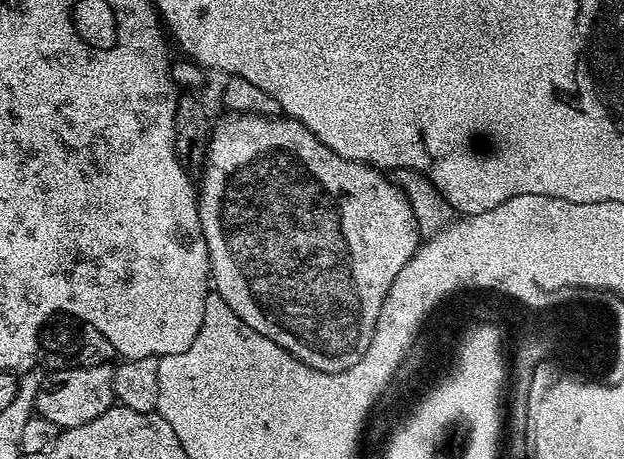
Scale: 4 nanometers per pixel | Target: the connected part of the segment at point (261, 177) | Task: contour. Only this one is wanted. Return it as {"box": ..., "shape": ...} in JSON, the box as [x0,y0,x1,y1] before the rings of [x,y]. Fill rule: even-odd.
{"box":[197,112,419,374],"shape":[[[229,112],[226,118],[216,119],[209,135],[209,147],[205,164],[199,171],[199,189],[197,190],[197,211],[203,228],[203,236],[207,240],[209,253],[209,269],[215,293],[247,324],[247,328],[255,328],[259,336],[267,336],[279,348],[291,352],[304,366],[315,368],[319,372],[338,374],[349,370],[367,352],[371,344],[371,336],[375,332],[375,324],[379,320],[379,312],[383,308],[383,300],[389,291],[389,285],[399,276],[403,264],[411,260],[419,245],[419,233],[416,218],[413,215],[408,197],[395,183],[388,173],[382,172],[366,162],[352,162],[327,148],[323,140],[319,140],[301,122],[288,116],[266,116],[264,114],[246,114]]]}

